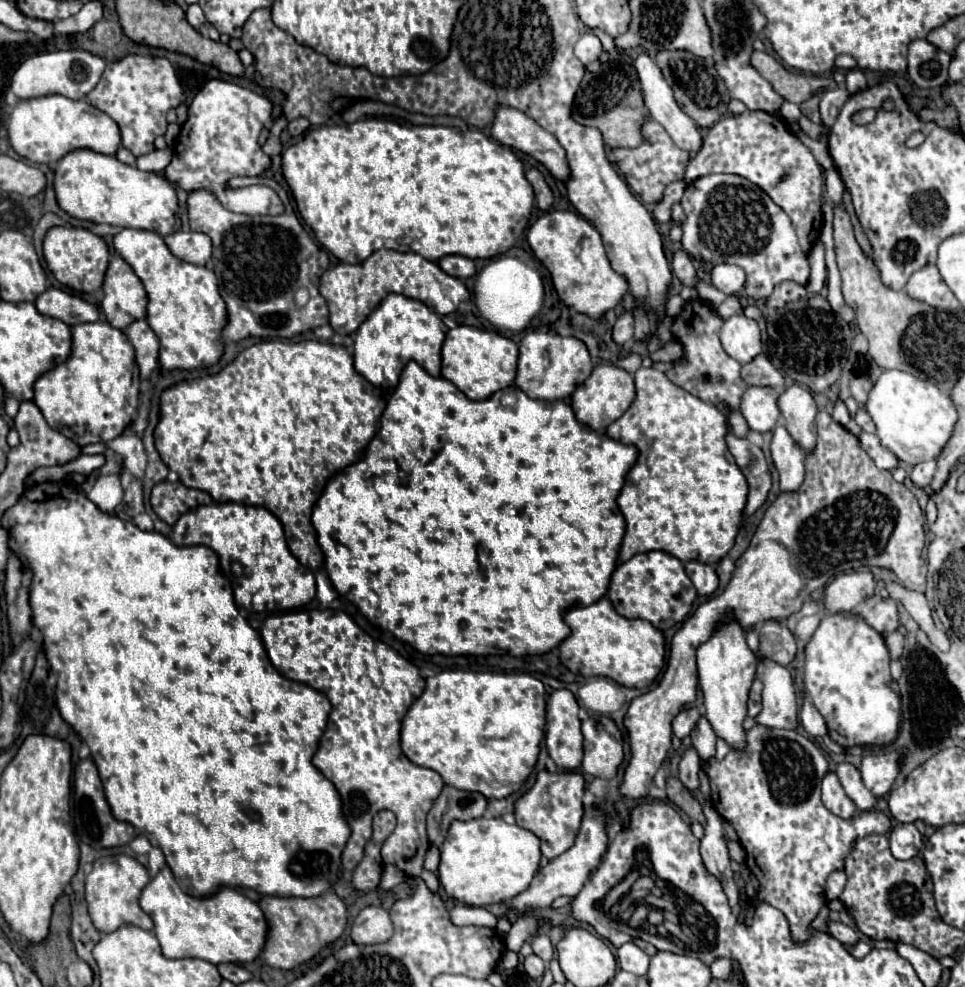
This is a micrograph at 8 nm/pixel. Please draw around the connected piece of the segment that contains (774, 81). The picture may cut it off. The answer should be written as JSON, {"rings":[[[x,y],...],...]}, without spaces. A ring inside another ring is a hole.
{"rings":[[[753,51],[751,65],[773,85],[773,89],[785,97],[787,101],[801,103],[815,95],[819,89],[833,89],[837,83],[829,77],[819,75],[803,75],[787,71],[775,57],[765,51]]]}

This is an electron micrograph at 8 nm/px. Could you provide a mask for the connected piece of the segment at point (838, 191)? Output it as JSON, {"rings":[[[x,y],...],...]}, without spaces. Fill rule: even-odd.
{"rings":[[[835,169],[827,171],[825,173],[825,199],[831,203],[831,205],[837,205],[841,201],[841,195],[845,191],[845,185],[839,177],[839,173]]]}

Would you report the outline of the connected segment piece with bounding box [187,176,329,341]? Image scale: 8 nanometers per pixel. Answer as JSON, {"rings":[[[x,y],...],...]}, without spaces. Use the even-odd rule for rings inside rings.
{"rings":[[[265,176],[253,177],[249,181],[251,185],[269,185],[275,189],[285,203],[285,213],[277,217],[231,213],[213,193],[201,189],[189,193],[189,225],[191,231],[201,231],[213,241],[211,263],[219,279],[221,297],[225,299],[229,311],[229,323],[223,329],[223,337],[231,341],[247,337],[291,339],[329,321],[327,303],[319,295],[319,277],[329,267],[329,255],[325,249],[319,249],[319,245],[303,229],[287,191],[279,183]],[[297,289],[309,289],[309,301],[305,307],[299,307],[295,301]]]}

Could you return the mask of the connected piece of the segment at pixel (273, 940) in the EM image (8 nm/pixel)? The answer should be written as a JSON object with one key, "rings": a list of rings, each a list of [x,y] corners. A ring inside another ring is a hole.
{"rings":[[[327,891],[315,899],[261,897],[259,907],[269,921],[269,935],[267,935],[267,943],[263,949],[263,959],[273,969],[291,971],[297,965],[307,963],[323,947],[337,941],[347,927],[345,903],[333,891]]]}

